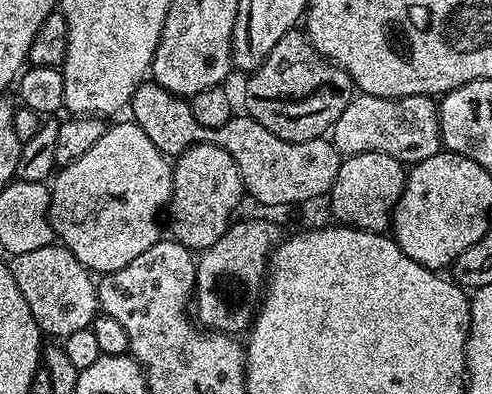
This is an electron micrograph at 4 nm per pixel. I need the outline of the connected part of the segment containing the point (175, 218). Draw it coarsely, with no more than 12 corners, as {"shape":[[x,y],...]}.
{"shape":[[195,142],[173,164],[167,232],[200,254],[243,197],[227,150]]}

